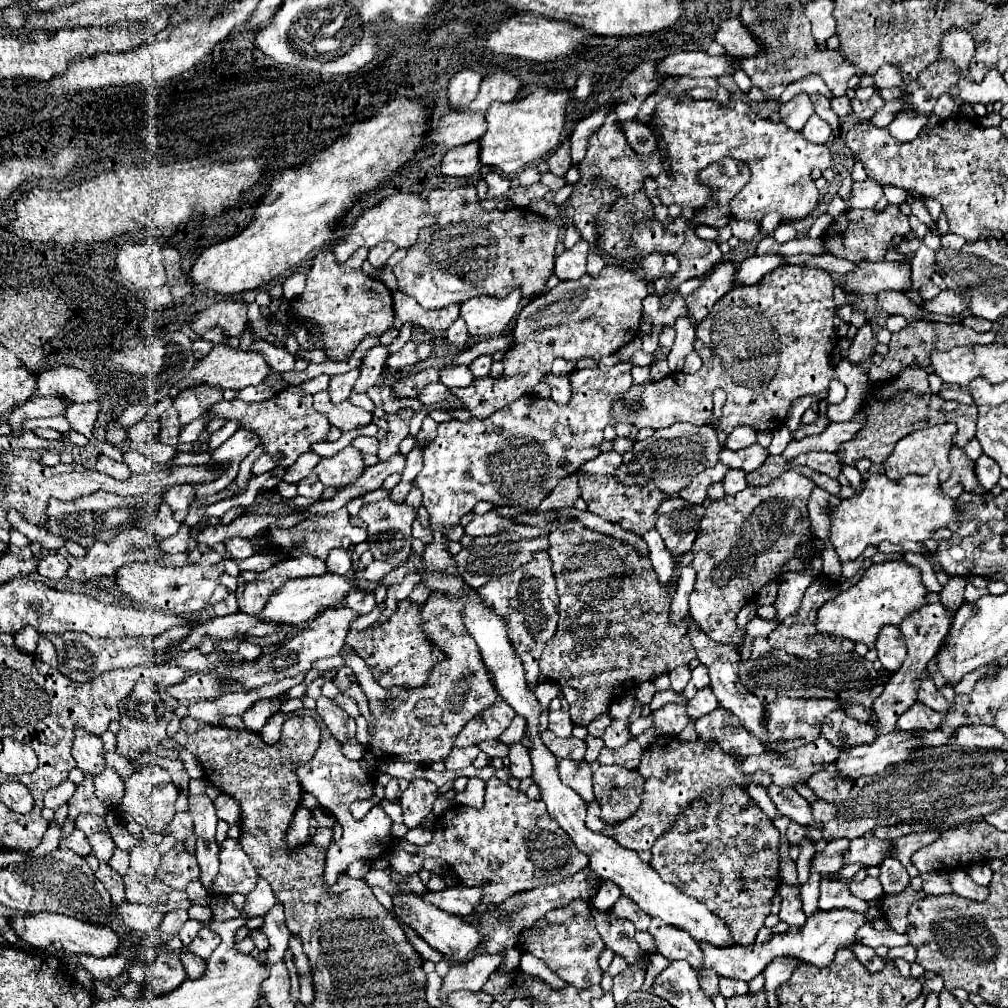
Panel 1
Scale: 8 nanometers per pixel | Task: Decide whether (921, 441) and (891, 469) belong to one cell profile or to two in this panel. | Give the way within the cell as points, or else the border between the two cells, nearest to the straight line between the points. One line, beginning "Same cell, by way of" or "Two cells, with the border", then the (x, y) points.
Same cell, by way of (905, 457)

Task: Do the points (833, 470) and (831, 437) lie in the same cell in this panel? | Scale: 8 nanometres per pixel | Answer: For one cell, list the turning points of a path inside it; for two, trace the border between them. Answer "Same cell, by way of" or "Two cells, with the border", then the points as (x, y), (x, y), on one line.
Two cells, with the border (791, 461), (792, 459), (795, 459), (796, 457), (803, 455), (804, 453), (811, 453), (812, 451), (835, 452)

